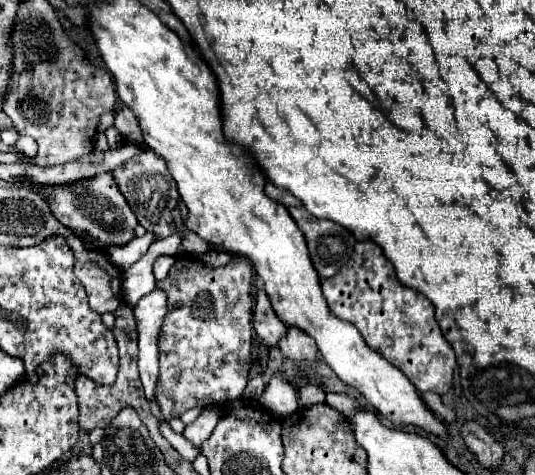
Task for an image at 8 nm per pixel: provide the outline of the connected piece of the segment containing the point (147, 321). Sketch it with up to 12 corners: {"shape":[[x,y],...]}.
{"shape":[[166,292],[134,306],[138,370],[146,398],[158,380],[158,338],[166,316]]}

